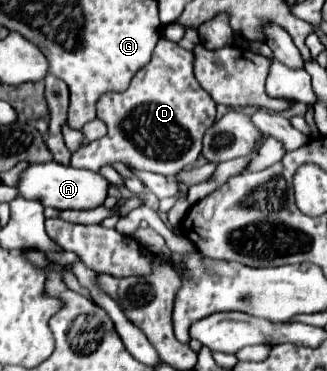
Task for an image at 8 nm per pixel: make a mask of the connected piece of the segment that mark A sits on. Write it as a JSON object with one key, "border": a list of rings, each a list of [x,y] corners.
{"border":[[[58,162],[30,164],[30,168],[22,172],[18,182],[20,196],[38,200],[42,206],[50,206],[56,210],[94,210],[104,204],[108,196],[108,188],[110,188],[110,182],[100,172],[62,166]]]}

